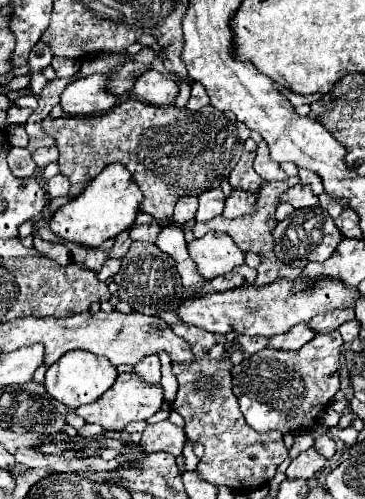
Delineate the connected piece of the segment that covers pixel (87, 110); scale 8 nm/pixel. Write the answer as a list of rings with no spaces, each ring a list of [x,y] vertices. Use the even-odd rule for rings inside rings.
[[[88,75],[70,83],[60,95],[60,107],[70,117],[106,113],[116,105],[116,97],[104,89],[106,75]]]

